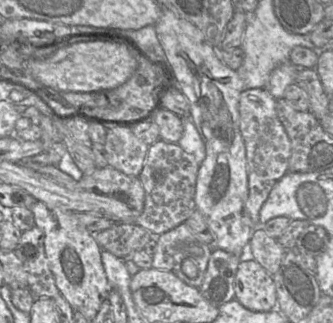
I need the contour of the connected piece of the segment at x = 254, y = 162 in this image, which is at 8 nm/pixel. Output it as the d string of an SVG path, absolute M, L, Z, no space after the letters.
M264 88L245 89L239 100L240 131L246 149L248 199L245 207L255 225L259 225L259 212L273 186L289 171L291 144L276 112L276 100Z

